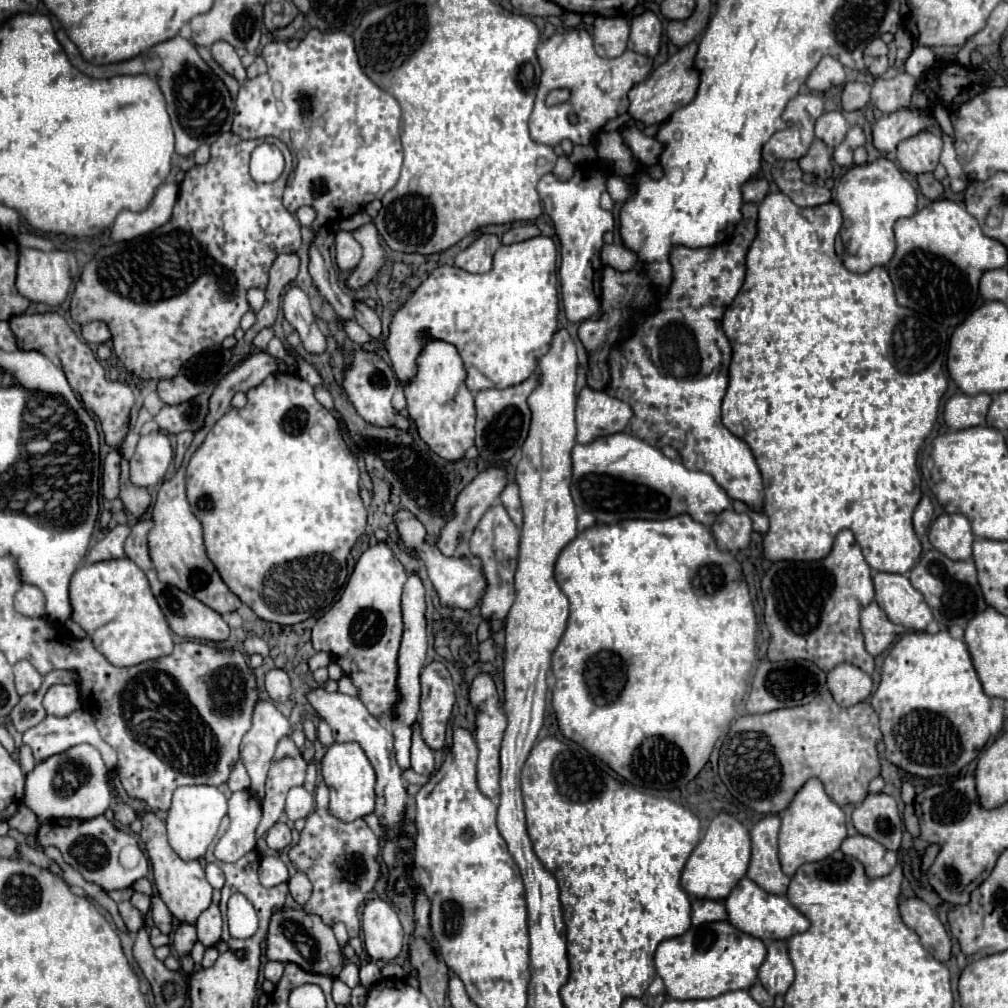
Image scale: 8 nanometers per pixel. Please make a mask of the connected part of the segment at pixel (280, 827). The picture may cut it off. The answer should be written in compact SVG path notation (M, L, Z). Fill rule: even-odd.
M276 822L266 834L266 844L272 850L284 850L290 846L290 842L292 842L292 832L284 822Z

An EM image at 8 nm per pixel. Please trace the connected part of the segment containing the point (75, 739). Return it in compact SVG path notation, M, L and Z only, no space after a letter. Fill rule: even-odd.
M82 708L74 710L74 712L68 714L68 716L50 716L50 714L48 714L38 726L26 730L22 740L24 740L24 744L28 744L28 746L32 748L36 760L44 760L44 758L48 758L48 756L52 756L52 754L60 754L60 752L64 752L64 750L68 750L68 748L72 748L72 746L76 746L76 744L88 742L88 744L92 744L92 746L96 746L96 748L102 750L102 756L104 756L106 764L110 766L110 770L116 768L116 754L114 754L114 750L100 738L100 734L98 734L98 730L96 730L96 726L94 726L92 716L90 716L86 710L82 710Z

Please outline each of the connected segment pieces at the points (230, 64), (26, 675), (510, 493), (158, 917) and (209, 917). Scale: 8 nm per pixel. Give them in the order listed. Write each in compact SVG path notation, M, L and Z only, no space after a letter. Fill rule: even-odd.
M216 42L212 46L212 58L222 66L224 72L234 76L238 82L246 80L246 70L242 66L242 60L228 42Z
M20 660L14 664L14 676L16 676L16 690L20 696L28 692L38 692L42 686L42 674L28 660Z
M512 482L508 484L502 494L500 494L500 502L506 506L510 518L516 522L516 526L522 526L522 506L520 506L520 496L518 496L518 484Z
M152 896L150 914L152 914L154 924L156 924L164 934L170 934L170 932L172 932L172 928L174 928L174 918L172 918L170 910L166 908L166 904L162 902L160 896Z
M212 904L196 922L198 940L204 944L204 948L216 946L222 938L222 914L218 904Z

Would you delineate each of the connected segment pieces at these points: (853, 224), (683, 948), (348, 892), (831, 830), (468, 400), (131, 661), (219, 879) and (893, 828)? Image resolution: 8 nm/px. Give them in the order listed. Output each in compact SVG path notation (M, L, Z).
M878 158L870 164L852 166L838 184L836 202L842 210L842 240L844 240L844 266L850 272L870 272L874 266L886 266L896 252L894 224L900 218L916 212L916 190L902 176L890 158Z
M710 922L692 926L678 938L664 940L654 956L656 972L664 980L666 992L676 1000L716 998L730 990L746 990L754 984L762 962L766 960L762 940L736 930L730 922Z
M320 782L316 788L316 810L306 818L306 826L300 832L300 842L290 850L290 860L310 878L314 886L304 910L318 914L328 926L334 922L344 922L348 936L354 938L360 932L358 906L366 900L380 876L380 866L376 862L378 838L362 818L342 822L340 818L332 816L328 802L330 790L324 782Z
M810 778L796 794L788 810L780 814L780 864L784 874L794 876L802 864L818 862L834 854L846 838L846 814L842 808L826 794L822 782L818 778Z
M426 340L416 358L416 374L404 388L408 414L416 424L420 438L430 446L430 450L450 462L462 460L466 450L474 446L476 438L474 394L466 386L466 374L466 366L454 344L446 340Z
M130 558L104 560L78 568L70 582L70 602L72 620L90 634L96 650L114 666L136 666L172 654L172 630L150 592L144 572Z
M206 864L206 880L212 884L212 888L220 890L224 886L224 872L216 864Z
M868 794L852 812L854 828L880 842L888 850L898 850L902 842L902 820L896 800L888 794Z

